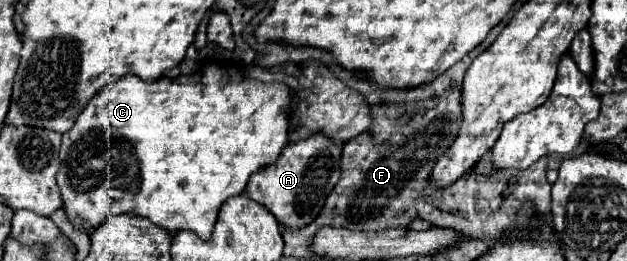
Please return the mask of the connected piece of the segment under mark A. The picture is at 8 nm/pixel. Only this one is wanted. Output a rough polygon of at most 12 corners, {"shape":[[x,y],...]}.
{"shape":[[342,141],[288,143],[248,197],[304,227],[340,179]]}

